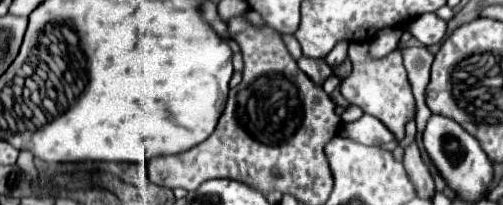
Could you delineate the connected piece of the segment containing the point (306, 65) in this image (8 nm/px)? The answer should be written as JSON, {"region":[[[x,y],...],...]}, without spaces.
{"region":[[[301,56],[299,60],[297,60],[297,64],[299,64],[299,68],[311,78],[311,80],[315,80],[317,84],[323,84],[325,82],[325,78],[333,72],[331,68],[329,68],[329,64],[325,62],[325,58],[309,58],[309,56]]]}

